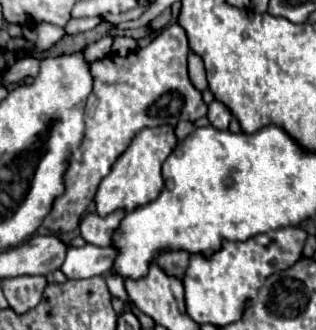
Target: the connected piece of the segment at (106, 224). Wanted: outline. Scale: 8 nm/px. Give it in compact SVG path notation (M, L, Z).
M116 210L108 216L98 216L98 214L88 214L80 222L80 236L94 246L110 246L112 242L112 232L116 230L116 224L124 218L124 210Z

